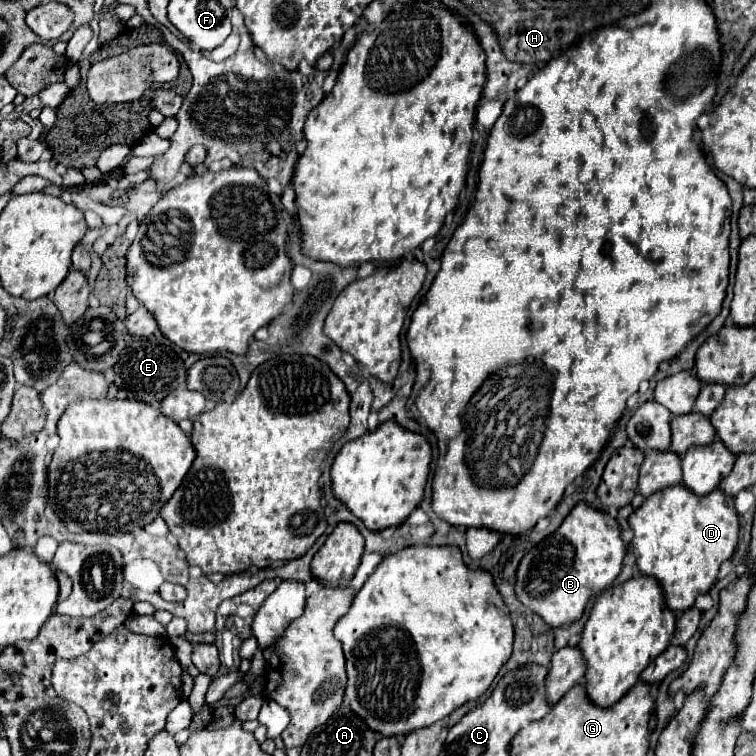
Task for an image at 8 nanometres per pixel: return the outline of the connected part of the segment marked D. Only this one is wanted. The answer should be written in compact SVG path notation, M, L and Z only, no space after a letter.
M675 485L649 495L639 509L629 517L633 529L633 555L643 575L655 577L663 591L667 605L673 611L687 611L697 595L709 593L719 577L719 569L735 553L739 541L739 513L735 499L721 489L707 495L691 495L687 487Z

